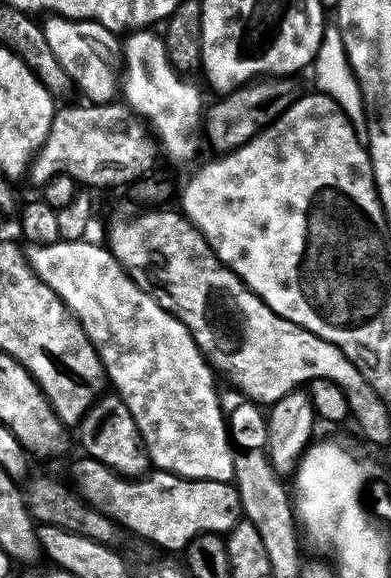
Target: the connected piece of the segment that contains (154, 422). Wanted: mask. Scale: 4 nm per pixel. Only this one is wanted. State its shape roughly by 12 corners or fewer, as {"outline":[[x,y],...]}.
{"outline":[[92,240],[29,245],[151,465],[231,483],[213,367]]}

